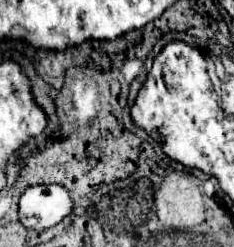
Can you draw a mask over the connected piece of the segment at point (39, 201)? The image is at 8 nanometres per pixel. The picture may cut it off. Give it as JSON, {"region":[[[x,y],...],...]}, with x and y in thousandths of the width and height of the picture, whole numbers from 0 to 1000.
{"region":[[[244,741],[132,749],[81,798],[81,895],[115,927],[201,927],[244,911],[312,854],[312,806],[295,773]]]}

